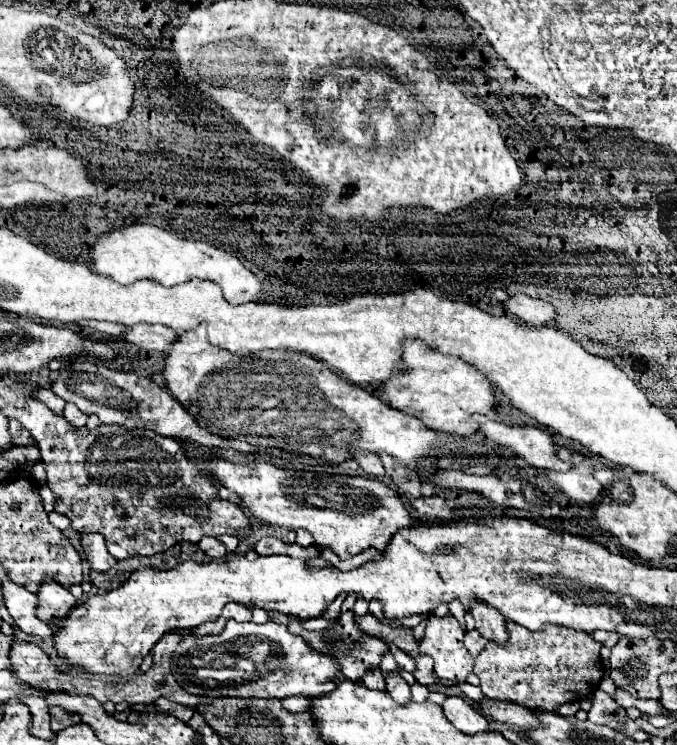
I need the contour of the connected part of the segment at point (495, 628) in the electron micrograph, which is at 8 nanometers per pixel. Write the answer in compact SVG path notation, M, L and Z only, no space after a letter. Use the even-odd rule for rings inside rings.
M472 600L470 612L476 620L476 630L486 640L496 640L498 644L504 644L508 640L508 634L504 628L504 616L500 616L496 608L492 608L490 604L480 604L478 600Z

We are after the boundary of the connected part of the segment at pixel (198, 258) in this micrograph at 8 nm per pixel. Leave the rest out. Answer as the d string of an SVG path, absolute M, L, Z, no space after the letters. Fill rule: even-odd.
M132 224L100 236L92 248L92 260L98 274L110 276L118 284L132 284L146 278L164 286L176 286L190 278L202 278L220 284L224 298L234 306L242 302L258 302L264 294L264 286L256 280L256 276L230 252L214 248L206 242L172 236L170 232L150 224Z

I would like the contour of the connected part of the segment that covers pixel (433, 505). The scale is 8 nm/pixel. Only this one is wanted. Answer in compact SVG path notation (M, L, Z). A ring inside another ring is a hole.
M422 496L422 498L416 498L416 500L410 502L410 506L416 508L416 510L418 510L420 514L424 514L426 518L438 518L438 520L448 522L448 520L452 520L452 516L454 516L454 508L450 508L450 506L446 504L446 500L440 498L440 496L432 496L432 498Z

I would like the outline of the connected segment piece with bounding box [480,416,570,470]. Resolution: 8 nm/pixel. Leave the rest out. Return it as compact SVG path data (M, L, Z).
M480 416L480 432L510 450L514 450L520 458L524 458L530 466L536 468L552 468L552 470L568 470L570 464L562 462L556 456L556 444L552 442L550 432L536 426L506 426L504 422L494 422L486 416Z

